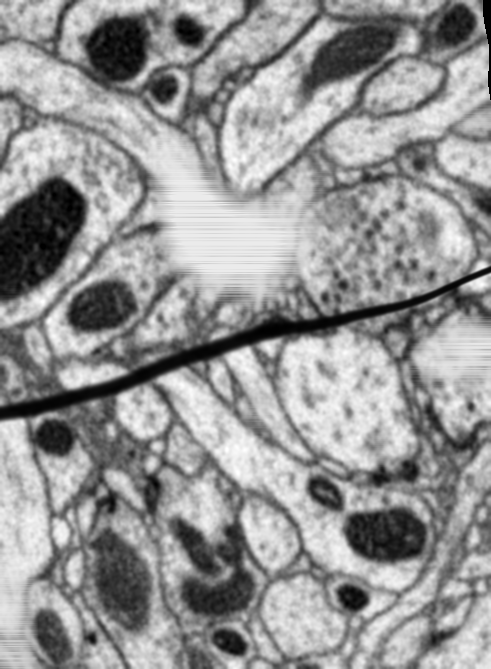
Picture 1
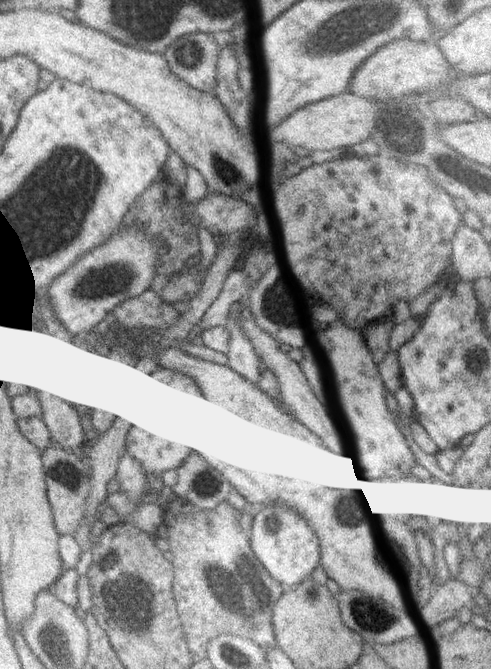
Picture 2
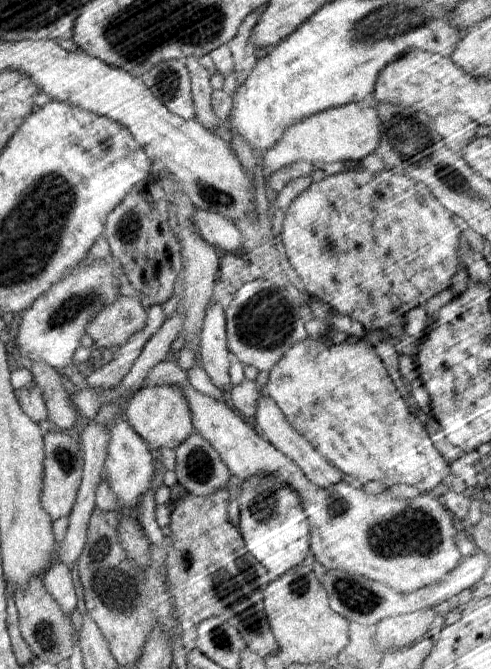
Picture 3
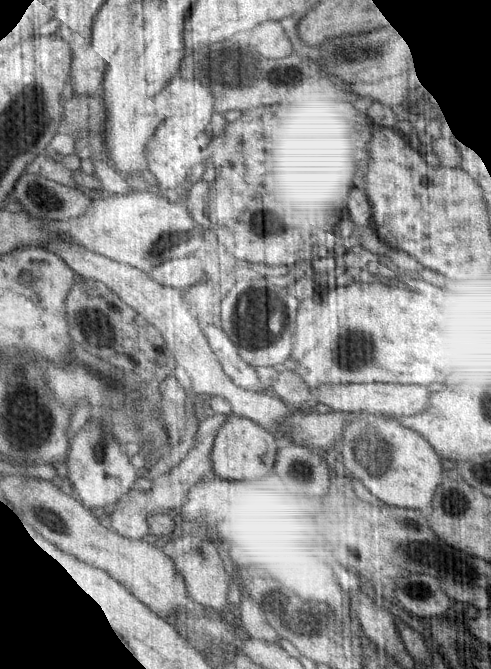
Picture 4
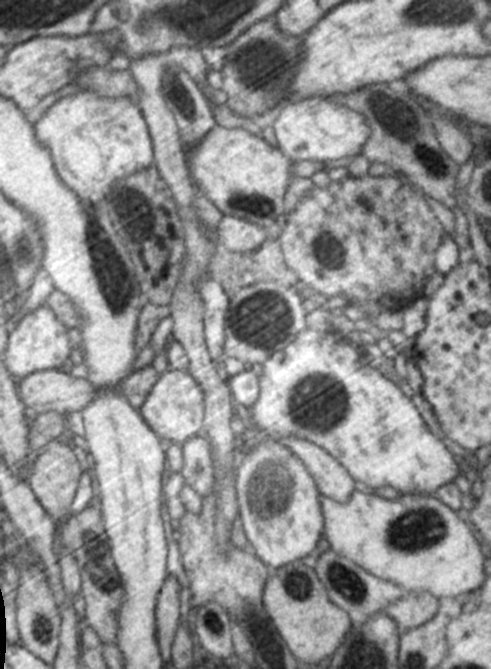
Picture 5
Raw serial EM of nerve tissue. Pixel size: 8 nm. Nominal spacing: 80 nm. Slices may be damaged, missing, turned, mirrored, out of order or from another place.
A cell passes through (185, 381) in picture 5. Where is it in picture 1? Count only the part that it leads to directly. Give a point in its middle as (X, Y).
(141, 412)

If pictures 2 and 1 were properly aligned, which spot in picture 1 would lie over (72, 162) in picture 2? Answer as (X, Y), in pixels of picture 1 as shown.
(57, 195)

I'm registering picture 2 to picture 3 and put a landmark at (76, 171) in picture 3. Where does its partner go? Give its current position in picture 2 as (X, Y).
(94, 149)

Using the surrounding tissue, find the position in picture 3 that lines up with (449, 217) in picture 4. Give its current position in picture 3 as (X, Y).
(480, 383)

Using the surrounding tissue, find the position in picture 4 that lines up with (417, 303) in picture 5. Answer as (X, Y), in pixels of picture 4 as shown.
(349, 195)

